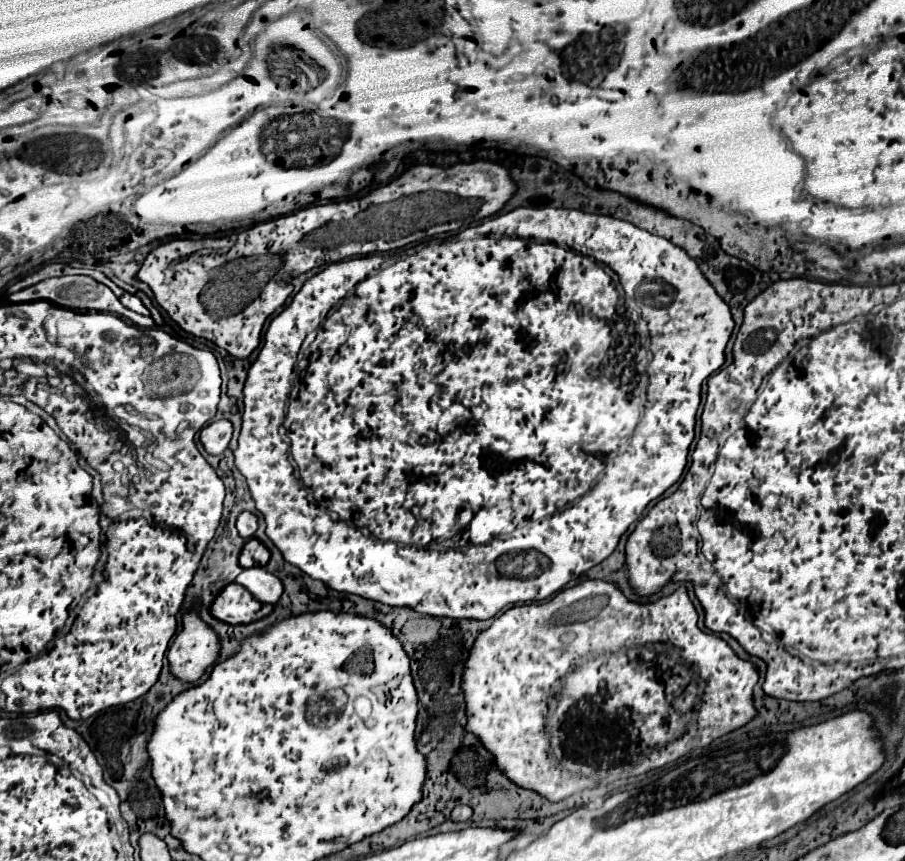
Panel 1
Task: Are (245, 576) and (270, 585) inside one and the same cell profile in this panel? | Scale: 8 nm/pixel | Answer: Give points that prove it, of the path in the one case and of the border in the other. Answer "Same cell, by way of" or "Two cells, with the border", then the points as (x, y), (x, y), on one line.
Same cell, by way of (269, 581)

